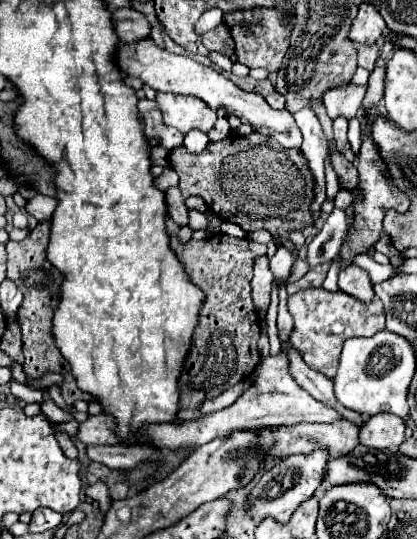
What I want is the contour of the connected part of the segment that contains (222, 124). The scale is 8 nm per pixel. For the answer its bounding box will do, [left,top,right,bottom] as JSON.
[207,109,231,142]

